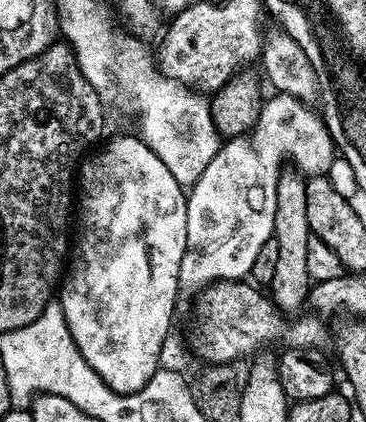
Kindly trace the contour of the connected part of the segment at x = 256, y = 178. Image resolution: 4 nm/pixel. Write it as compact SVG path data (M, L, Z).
M279 93L265 98L260 108L260 116L251 131L229 138L221 142L218 153L202 169L202 177L187 192L186 198L186 245L180 266L180 290L187 293L199 293L218 279L239 279L248 277L256 258L264 251L264 246L273 242L274 209L276 208L276 186L280 180L280 172L285 166L284 158L289 155L293 159L295 170L305 176L322 175L332 166L338 152L332 142L328 126L323 118L311 111L309 104L293 95Z

